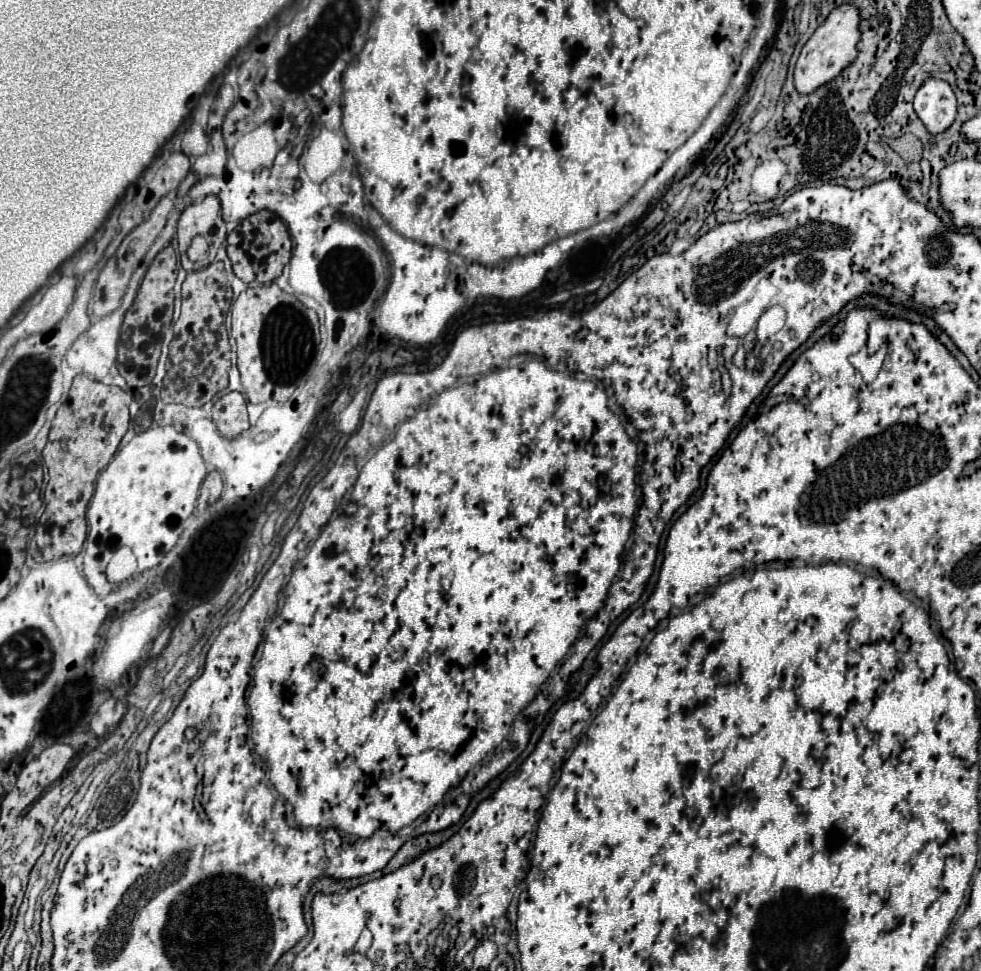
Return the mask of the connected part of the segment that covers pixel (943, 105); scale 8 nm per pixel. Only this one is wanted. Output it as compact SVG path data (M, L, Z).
M928 79L914 99L914 109L928 133L944 133L956 119L956 97L942 79Z

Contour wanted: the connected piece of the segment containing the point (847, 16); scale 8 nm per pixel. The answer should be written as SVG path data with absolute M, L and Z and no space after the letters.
M840 5L836 7L828 19L824 21L824 25L820 25L814 35L808 39L808 43L802 47L800 57L796 61L796 69L794 69L794 85L798 89L798 93L812 93L814 89L818 89L820 85L832 81L846 65L850 65L856 59L856 43L860 39L860 31L858 31L858 9L852 5Z

